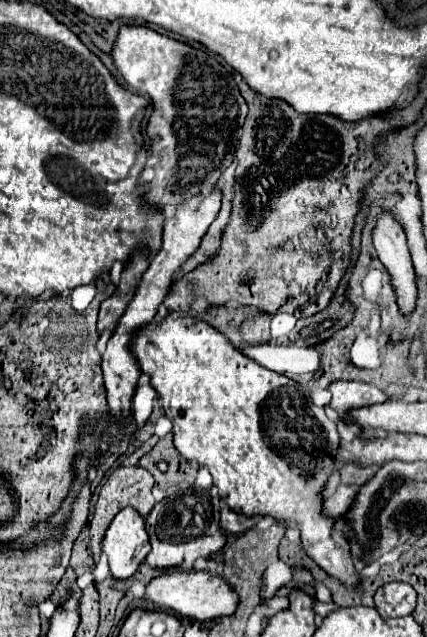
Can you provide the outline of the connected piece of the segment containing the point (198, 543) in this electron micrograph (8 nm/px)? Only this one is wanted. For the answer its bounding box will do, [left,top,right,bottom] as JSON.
[147,486,259,570]

